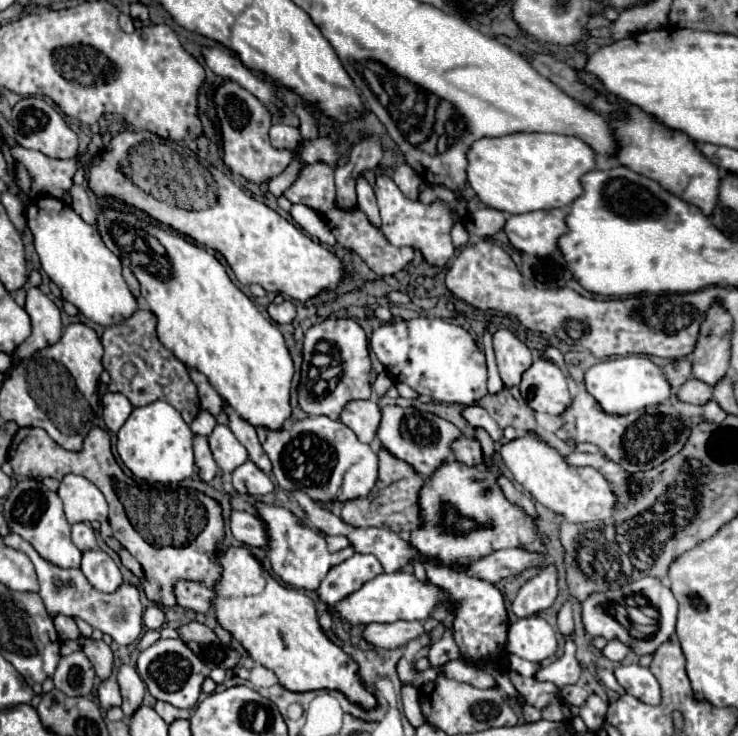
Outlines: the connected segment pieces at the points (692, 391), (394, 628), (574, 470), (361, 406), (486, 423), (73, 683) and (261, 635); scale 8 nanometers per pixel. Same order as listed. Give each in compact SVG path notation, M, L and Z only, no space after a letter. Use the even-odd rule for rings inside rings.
M690 379L678 389L676 397L690 405L704 405L712 399L712 387L706 387L706 383L702 383L698 379Z
M394 621L394 623L370 623L364 629L364 639L380 649L404 647L408 641L420 637L424 625L420 621Z
M528 433L528 437L524 439L514 439L510 443L504 443L504 447L500 449L500 457L504 459L506 467L512 471L514 479L526 491L530 491L538 503L560 513L568 521L572 523L606 521L614 515L618 497L612 491L610 481L594 467L570 467L558 455L558 451L548 447L534 433Z
M372 399L350 401L340 421L346 427L350 427L362 443L372 443L376 437L378 425L382 421L382 411L380 411L380 405Z
M472 405L472 407L466 407L466 409L462 411L462 415L464 415L464 419L466 419L472 427L482 427L482 429L486 429L486 431L490 433L490 437L492 437L494 441L500 441L502 429L500 429L500 425L488 415L486 409L482 409L482 407L478 407L478 405Z
M84 651L70 653L60 659L56 673L54 673L54 685L68 697L86 697L94 689L94 667L90 659L84 655Z
M230 547L218 555L218 561L224 569L214 599L218 623L242 643L256 663L274 671L288 691L330 689L340 691L350 703L366 711L376 707L378 699L362 681L358 663L326 637L308 595L278 583L246 547Z

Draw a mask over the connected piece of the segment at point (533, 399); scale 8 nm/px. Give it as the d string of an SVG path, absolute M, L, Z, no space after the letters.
M546 359L534 361L530 369L524 371L520 393L534 411L550 415L564 413L572 403L564 373Z

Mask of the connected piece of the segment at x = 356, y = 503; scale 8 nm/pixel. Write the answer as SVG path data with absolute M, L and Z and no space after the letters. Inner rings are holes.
M386 449L378 451L380 457L380 473L378 473L378 485L376 491L370 493L366 499L354 499L344 505L342 509L342 521L352 527L388 527L392 531L412 531L418 527L418 491L424 483L424 477L418 475L408 463L402 463L400 459L392 457ZM386 491L386 501L384 501Z

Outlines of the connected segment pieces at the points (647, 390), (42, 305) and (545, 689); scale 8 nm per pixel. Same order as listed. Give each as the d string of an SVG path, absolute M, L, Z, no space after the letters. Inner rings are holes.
M640 355L608 359L592 365L584 373L584 387L606 413L614 413L614 415L626 415L630 411L638 411L642 407L662 403L670 397L670 385L666 383L662 369L656 367L650 359Z
M28 287L26 313L30 315L32 321L32 335L14 349L12 353L14 363L32 357L36 351L54 345L62 337L62 321L58 323L60 309L52 303L52 299L48 299L36 287ZM58 327L60 327L60 335L58 335Z
M510 671L510 679L512 679L514 687L524 695L526 703L534 705L536 709L542 709L548 703L556 703L562 699L560 689L554 683L538 681L536 677L522 677L516 671Z

